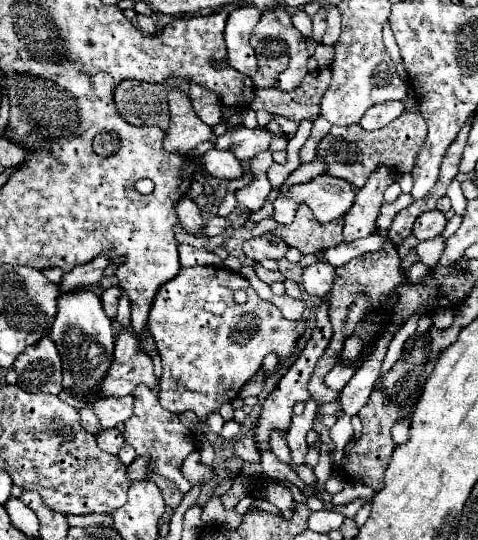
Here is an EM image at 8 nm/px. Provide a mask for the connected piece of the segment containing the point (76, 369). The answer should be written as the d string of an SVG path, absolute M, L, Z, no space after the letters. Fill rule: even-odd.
M79 288L75 292L65 292L63 296L59 296L57 316L49 336L63 360L63 388L81 398L97 392L113 360L115 334L111 330L111 320L103 312L101 300L95 296L95 292L89 288Z

